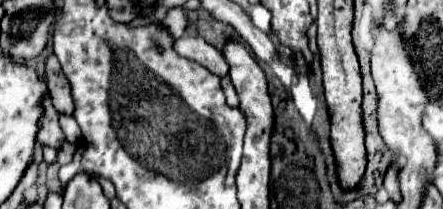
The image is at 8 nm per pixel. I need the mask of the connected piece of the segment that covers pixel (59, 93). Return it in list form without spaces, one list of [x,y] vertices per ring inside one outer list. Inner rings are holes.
[[[48,56],[46,60],[46,78],[50,86],[50,98],[54,102],[54,108],[58,114],[72,116],[74,114],[74,102],[72,102],[72,88],[68,78],[62,74],[60,62],[56,56]]]

